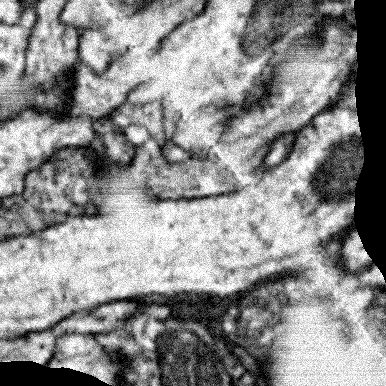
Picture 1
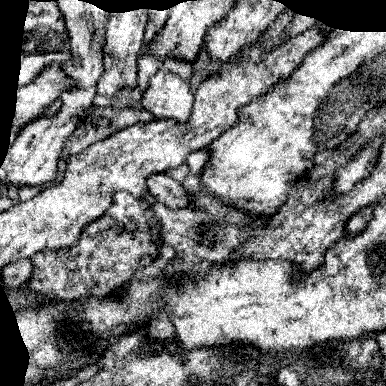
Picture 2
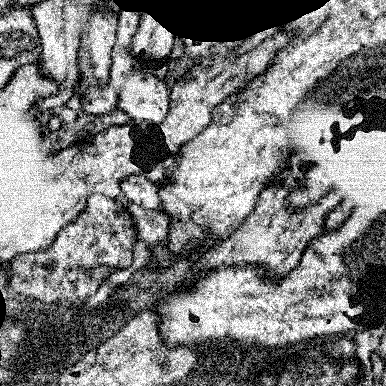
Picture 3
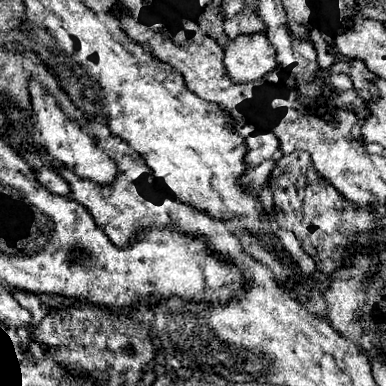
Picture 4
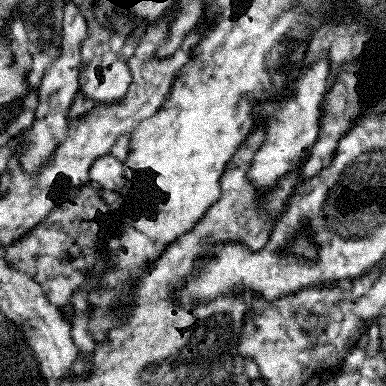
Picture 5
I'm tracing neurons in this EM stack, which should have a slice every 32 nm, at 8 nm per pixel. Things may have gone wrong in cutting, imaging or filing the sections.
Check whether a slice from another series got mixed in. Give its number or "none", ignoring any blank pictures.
none

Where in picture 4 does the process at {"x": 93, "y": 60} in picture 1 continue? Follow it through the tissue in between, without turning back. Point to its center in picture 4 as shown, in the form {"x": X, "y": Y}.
{"x": 249, "y": 58}

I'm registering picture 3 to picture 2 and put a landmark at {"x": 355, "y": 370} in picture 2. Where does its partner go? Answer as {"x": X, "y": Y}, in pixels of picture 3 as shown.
{"x": 335, "y": 368}

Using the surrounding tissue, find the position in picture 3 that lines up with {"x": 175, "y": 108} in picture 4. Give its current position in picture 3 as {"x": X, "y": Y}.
{"x": 221, "y": 144}

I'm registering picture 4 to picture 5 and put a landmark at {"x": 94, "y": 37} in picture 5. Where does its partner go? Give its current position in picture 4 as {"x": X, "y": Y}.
{"x": 251, "y": 13}

